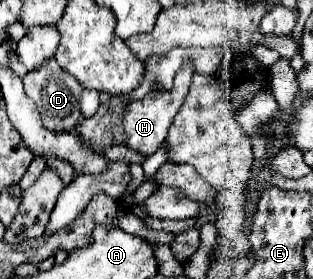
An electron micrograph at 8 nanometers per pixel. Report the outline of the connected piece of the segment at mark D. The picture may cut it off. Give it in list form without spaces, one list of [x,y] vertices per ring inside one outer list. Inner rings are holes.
[[[54,58],[44,62],[38,70],[26,74],[24,90],[26,90],[26,96],[36,104],[36,110],[40,112],[42,122],[44,122],[44,126],[48,130],[70,132],[70,130],[74,130],[82,122],[80,94],[82,94],[84,86],[80,82],[76,82],[66,70],[62,70]]]

